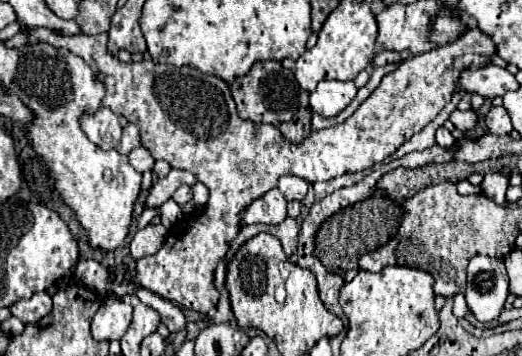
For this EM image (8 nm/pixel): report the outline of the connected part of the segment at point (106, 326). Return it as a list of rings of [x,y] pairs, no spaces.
[[[107,298],[91,320],[95,340],[121,340],[131,324],[133,308],[119,298]]]

